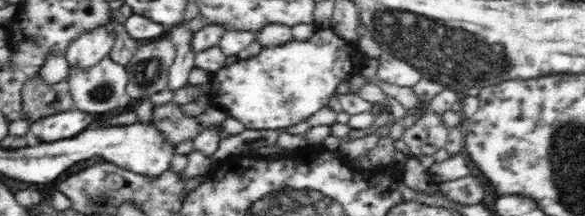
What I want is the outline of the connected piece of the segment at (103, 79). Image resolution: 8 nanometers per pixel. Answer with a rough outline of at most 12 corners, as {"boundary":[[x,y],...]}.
{"boundary":[[108,55],[65,81],[79,111],[106,115],[132,105],[126,66]]}

